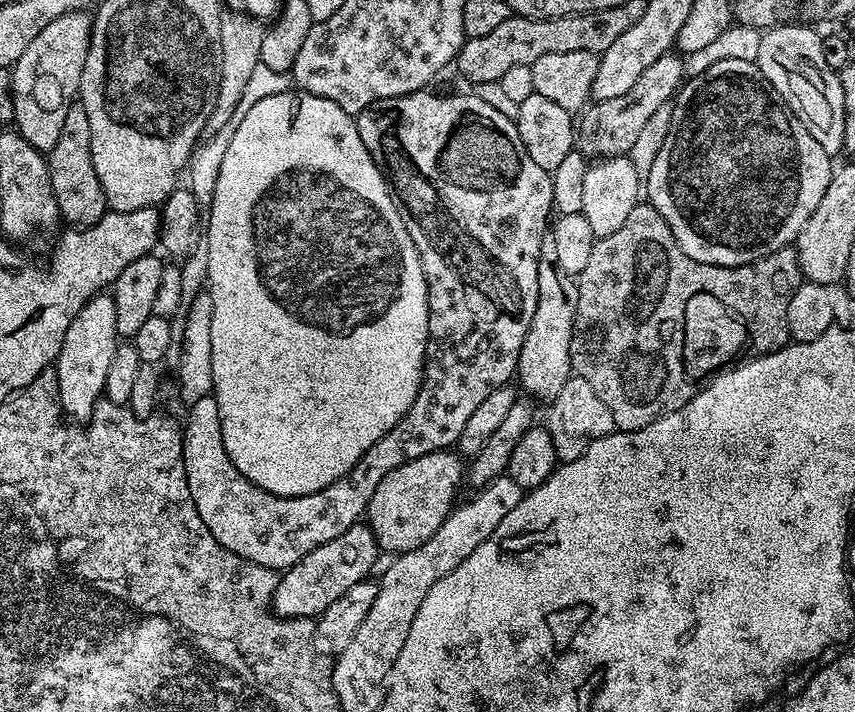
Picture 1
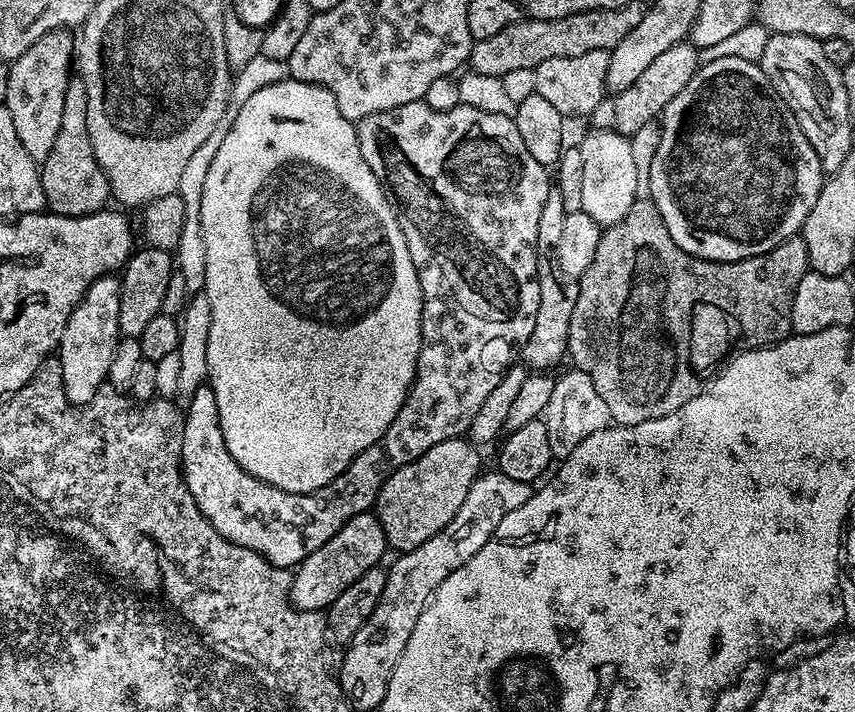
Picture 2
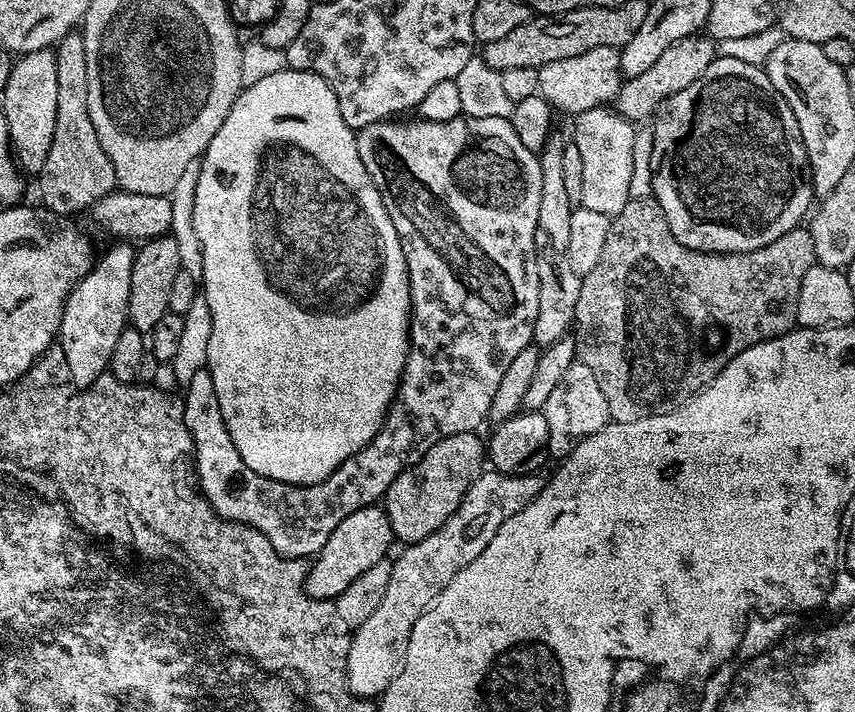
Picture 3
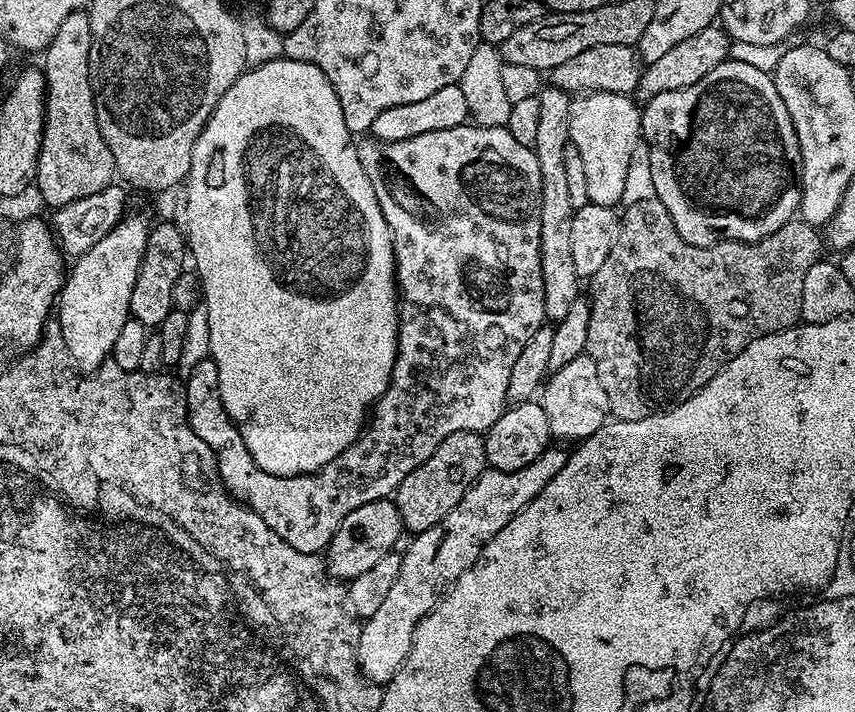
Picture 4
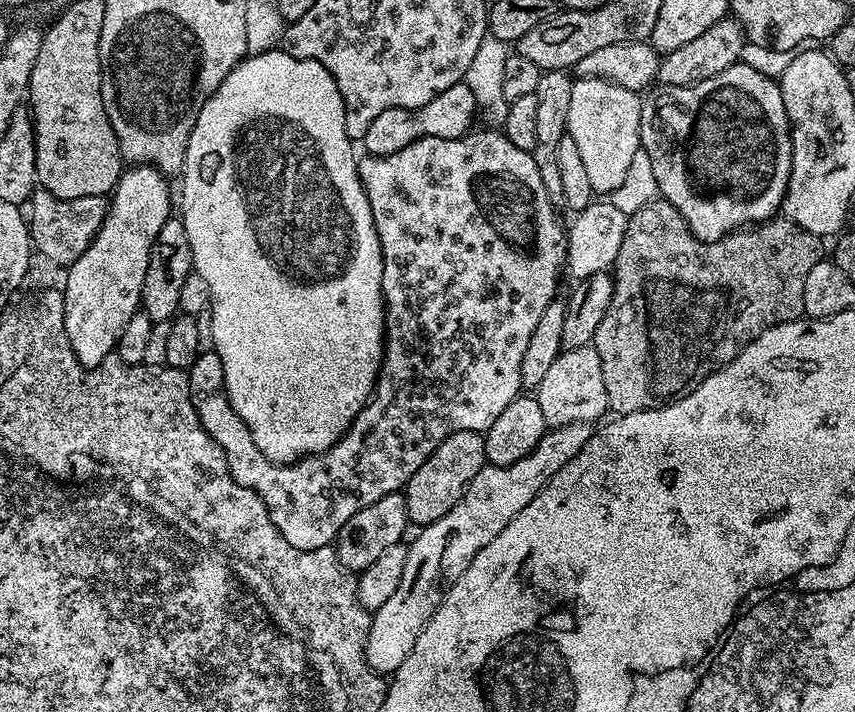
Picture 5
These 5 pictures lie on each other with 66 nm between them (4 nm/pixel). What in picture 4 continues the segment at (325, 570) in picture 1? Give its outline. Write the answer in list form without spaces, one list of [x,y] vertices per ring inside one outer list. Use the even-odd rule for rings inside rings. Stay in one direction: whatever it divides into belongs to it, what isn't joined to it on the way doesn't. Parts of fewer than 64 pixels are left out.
[[[395,499],[375,500],[366,502],[366,506],[358,506],[358,510],[346,514],[342,526],[328,544],[326,567],[329,576],[340,582],[358,578],[358,574],[370,570],[370,566],[374,566],[380,559],[386,558],[386,554],[397,547],[400,532],[404,531],[404,523],[396,509]]]

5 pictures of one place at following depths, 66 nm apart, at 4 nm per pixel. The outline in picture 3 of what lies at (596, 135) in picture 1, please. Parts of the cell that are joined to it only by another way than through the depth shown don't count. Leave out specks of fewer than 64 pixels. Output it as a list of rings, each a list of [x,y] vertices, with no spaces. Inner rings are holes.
[[[697,34],[682,38],[682,42],[674,42],[674,46],[669,46],[654,66],[649,66],[643,74],[630,76],[625,79],[620,88],[620,93],[616,95],[614,101],[615,111],[619,112],[625,120],[633,122],[644,122],[647,118],[655,117],[656,109],[666,99],[678,90],[686,90],[690,82],[702,78],[706,74],[706,66],[710,66],[718,55],[717,41],[707,34]]]

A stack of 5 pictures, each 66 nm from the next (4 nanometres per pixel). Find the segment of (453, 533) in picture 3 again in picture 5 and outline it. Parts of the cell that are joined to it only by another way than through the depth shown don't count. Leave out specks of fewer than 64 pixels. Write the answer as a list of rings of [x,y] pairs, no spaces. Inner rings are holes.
[[[571,424],[561,428],[545,431],[544,436],[530,450],[526,458],[514,462],[510,466],[494,466],[485,463],[478,475],[466,486],[466,494],[458,498],[454,510],[442,514],[438,522],[425,524],[420,532],[408,544],[406,566],[402,569],[402,582],[398,582],[398,590],[378,610],[371,613],[372,621],[364,647],[364,657],[372,669],[381,674],[394,674],[406,658],[410,658],[410,650],[414,650],[414,642],[418,642],[418,634],[426,626],[426,622],[438,610],[444,596],[462,578],[466,566],[474,562],[478,550],[490,546],[510,522],[541,492],[590,442],[594,428],[590,424]]]

